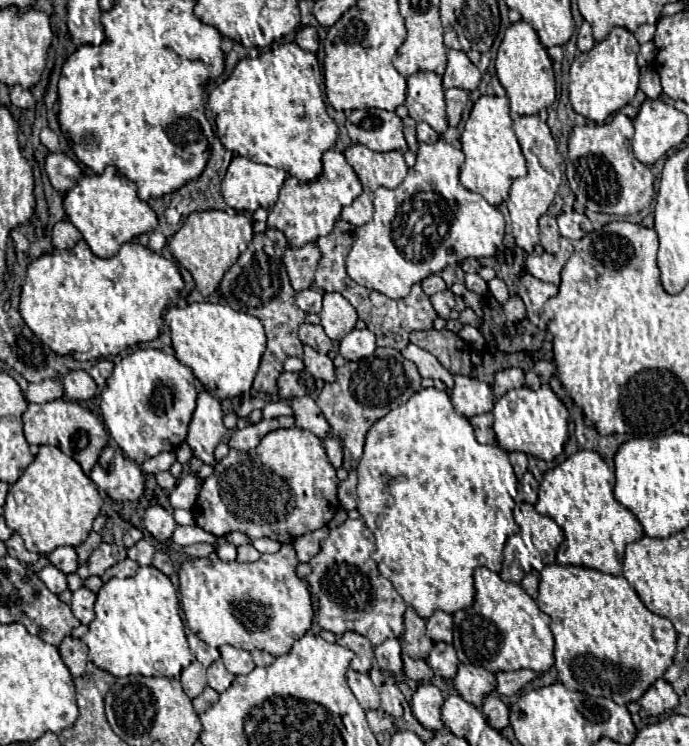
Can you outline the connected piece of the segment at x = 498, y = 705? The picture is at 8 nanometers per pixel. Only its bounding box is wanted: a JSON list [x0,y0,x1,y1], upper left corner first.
[482,694,508,730]

